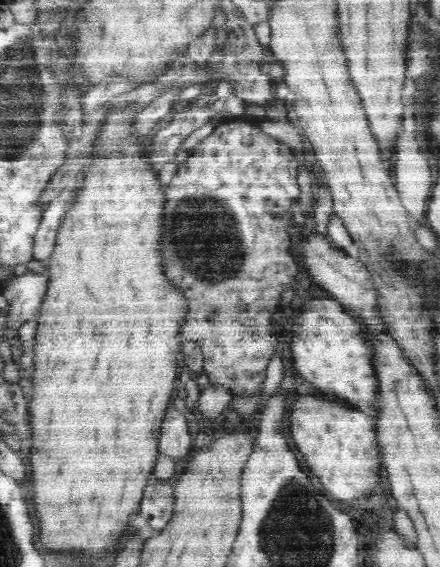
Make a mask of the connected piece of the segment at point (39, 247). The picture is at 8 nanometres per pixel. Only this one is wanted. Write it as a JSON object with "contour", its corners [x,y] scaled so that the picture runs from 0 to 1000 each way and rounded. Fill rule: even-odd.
{"contour":[[[152,333],[143,344],[125,349],[114,363],[93,379],[91,393],[73,423],[73,457],[89,464],[107,464],[123,443],[127,409],[134,402],[134,390],[148,379],[152,358],[157,358],[161,337]]]}

